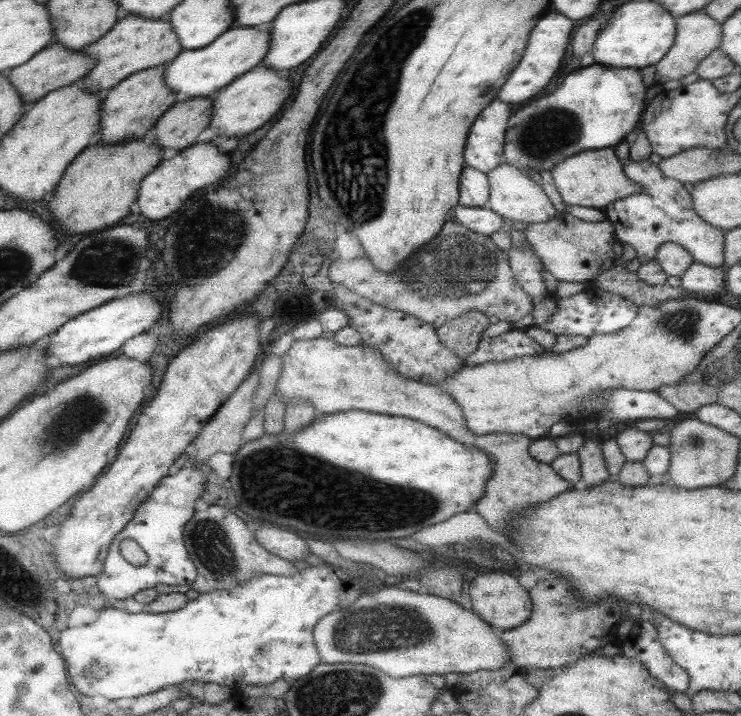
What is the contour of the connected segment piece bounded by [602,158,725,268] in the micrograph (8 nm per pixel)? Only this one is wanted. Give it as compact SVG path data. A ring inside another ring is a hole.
M627 158L623 162L626 176L641 186L642 190L630 194L602 211L614 225L615 235L622 244L629 244L636 250L641 263L655 260L658 249L666 242L676 243L690 251L693 260L711 267L722 267L725 261L725 232L708 224L695 210L693 196L683 182L668 178L658 165L649 159L636 162Z

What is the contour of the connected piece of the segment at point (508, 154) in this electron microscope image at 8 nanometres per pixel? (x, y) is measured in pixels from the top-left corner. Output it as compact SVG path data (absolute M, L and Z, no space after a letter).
M592 64L580 68L566 76L560 88L554 88L550 96L530 102L524 110L513 112L506 129L504 145L504 162L528 172L530 168L541 172L549 170L569 156L592 149L615 148L625 138L636 130L641 114L651 94L657 88L649 90L642 81L642 71L639 68L620 68L605 64Z

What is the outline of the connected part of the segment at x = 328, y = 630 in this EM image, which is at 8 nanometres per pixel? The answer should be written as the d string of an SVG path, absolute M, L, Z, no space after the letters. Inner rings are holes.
M396 586L376 588L370 593L360 595L358 600L355 600L351 605L346 608L334 611L333 613L326 614L318 625L314 627L313 637L321 656L322 663L338 664L338 663L356 663L363 665L370 665L374 668L384 670L386 674L394 678L404 678L414 675L425 674L448 674L448 672L457 672L460 674L470 674L477 670L498 670L504 668L507 662L511 662L511 652L508 645L502 640L500 632L496 631L492 626L489 626L483 619L481 619L474 611L466 610L460 603L449 598L439 597L435 594L425 591L410 591L403 588L396 588Z

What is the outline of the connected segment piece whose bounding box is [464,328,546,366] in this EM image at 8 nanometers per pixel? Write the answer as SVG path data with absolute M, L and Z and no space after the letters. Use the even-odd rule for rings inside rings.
M512 328L502 335L482 339L478 349L464 360L464 364L510 362L524 356L540 356L544 352L546 348L534 342L525 330Z

